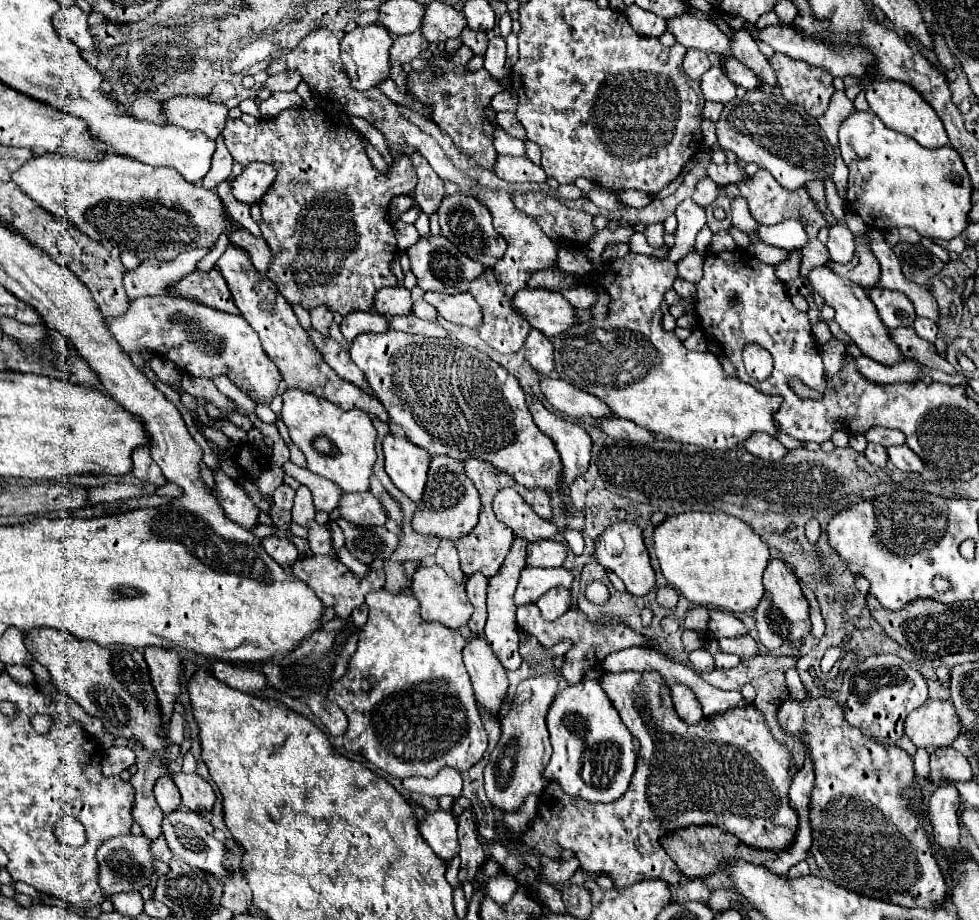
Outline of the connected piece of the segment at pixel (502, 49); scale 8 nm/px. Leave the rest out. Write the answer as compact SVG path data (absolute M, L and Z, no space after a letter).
M494 36L489 40L488 52L484 56L484 68L494 78L498 78L500 84L508 86L508 70L504 66L504 60L506 60L506 42L502 36Z

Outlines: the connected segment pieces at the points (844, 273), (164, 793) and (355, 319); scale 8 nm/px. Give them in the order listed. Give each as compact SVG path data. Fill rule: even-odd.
M856 246L856 254L848 264L837 264L831 262L828 264L838 276L848 278L862 288L872 288L874 282L880 278L880 266L878 260L874 258L872 250L868 246Z
M168 774L158 778L158 782L154 786L154 794L156 794L158 806L162 808L164 814L168 814L168 810L176 810L176 806L180 806L178 788L174 786L174 782L172 782L172 778Z
M350 312L344 316L344 322L340 324L340 330L346 340L354 340L362 332L386 332L388 330L388 318L374 312Z

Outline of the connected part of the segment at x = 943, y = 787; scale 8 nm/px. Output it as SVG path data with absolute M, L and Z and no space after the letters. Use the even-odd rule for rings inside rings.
M954 782L940 784L930 796L930 822L934 824L934 836L938 844L946 852L958 850L960 826L958 826L958 808L960 808L960 794Z

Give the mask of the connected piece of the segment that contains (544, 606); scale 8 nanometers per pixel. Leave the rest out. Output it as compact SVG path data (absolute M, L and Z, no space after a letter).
M556 586L556 588L550 588L548 592L544 592L538 600L536 600L536 606L540 608L540 614L544 620L556 620L560 618L566 610L568 610L568 604L570 604L570 590L564 588L564 586Z

